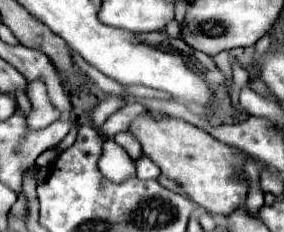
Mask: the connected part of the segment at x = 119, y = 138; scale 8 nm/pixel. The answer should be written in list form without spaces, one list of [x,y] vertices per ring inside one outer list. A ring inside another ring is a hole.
[[[129,131],[118,133],[114,140],[127,151],[132,159],[136,160],[142,155],[140,143]]]

